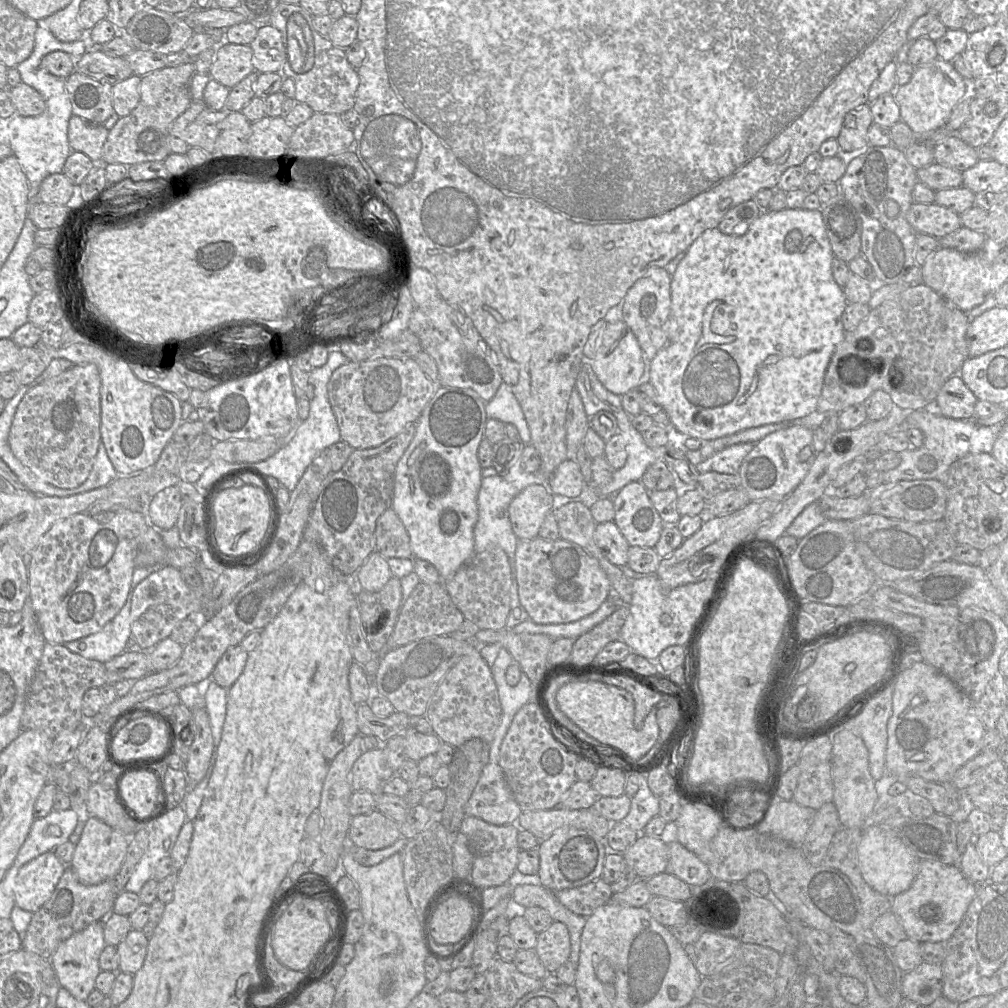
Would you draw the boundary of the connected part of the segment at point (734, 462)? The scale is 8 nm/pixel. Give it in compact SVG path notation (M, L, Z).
M739 443L729 446L713 456L703 460L696 468L699 473L719 472L737 474L746 455L756 443Z

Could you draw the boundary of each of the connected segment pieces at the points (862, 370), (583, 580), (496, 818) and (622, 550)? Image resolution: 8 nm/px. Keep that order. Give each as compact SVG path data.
M924 283L909 287L895 297L870 309L869 314L852 331L846 332L827 366L822 394L817 411L840 413L846 408L864 403L876 390L888 393L895 408L919 410L933 408L935 399L944 383L958 374L967 358L967 329L969 318L960 310Z
M563 539L519 540L515 579L520 604L537 624L559 624L593 613L608 598L609 581L598 560L581 546Z
M498 763L486 764L465 806L466 816L503 826L515 823L522 812L507 785L502 768Z
M613 521L597 523L593 538L603 555L612 564L627 565L630 545Z

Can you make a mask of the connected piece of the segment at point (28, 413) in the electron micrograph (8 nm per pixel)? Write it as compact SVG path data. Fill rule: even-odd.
M95 364L74 365L29 390L19 403L9 432L9 446L42 481L71 489L88 478L102 443L100 388L101 377Z

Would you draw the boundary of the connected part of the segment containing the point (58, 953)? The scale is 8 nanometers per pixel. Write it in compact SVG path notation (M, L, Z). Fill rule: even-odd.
M99 920L62 941L51 956L50 961L60 986L67 989L76 999L85 1001L95 989L95 980L101 972L99 957L105 946L104 920Z

